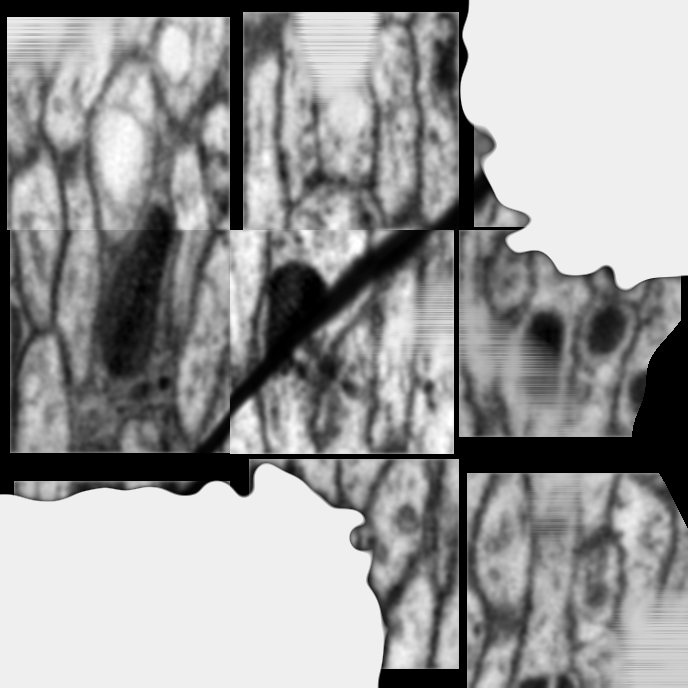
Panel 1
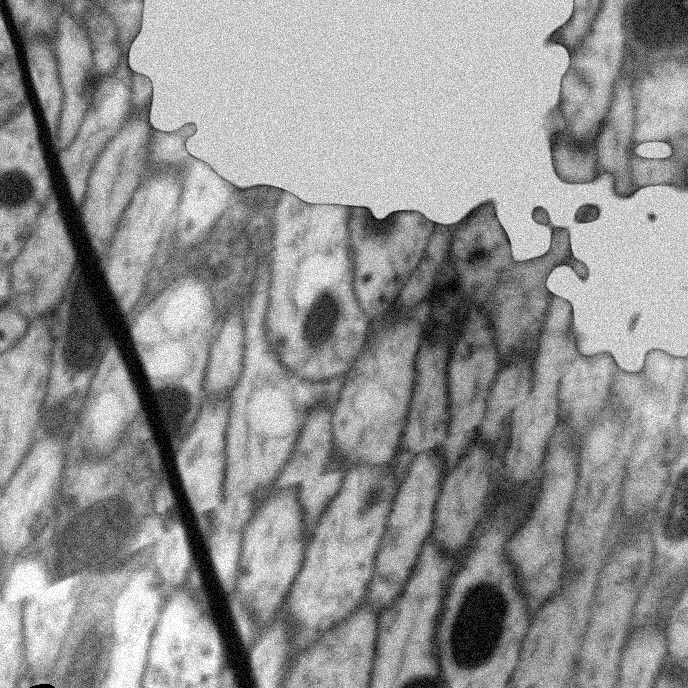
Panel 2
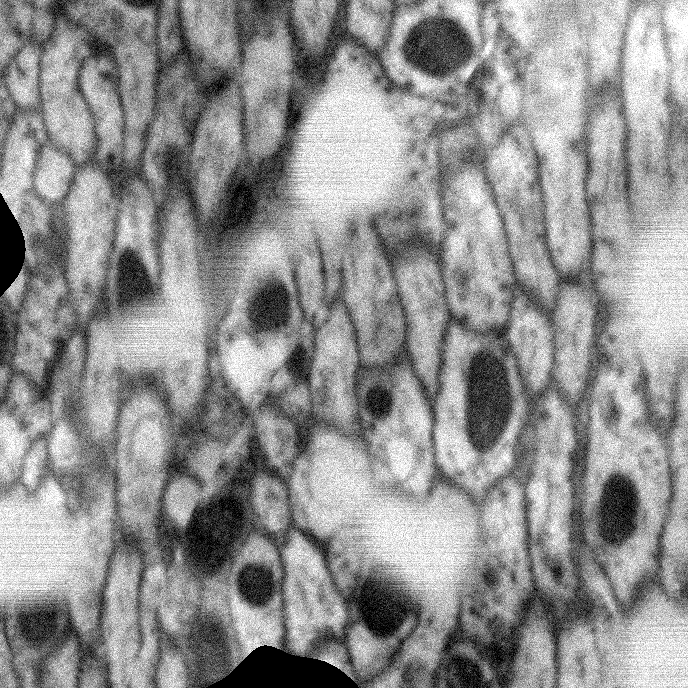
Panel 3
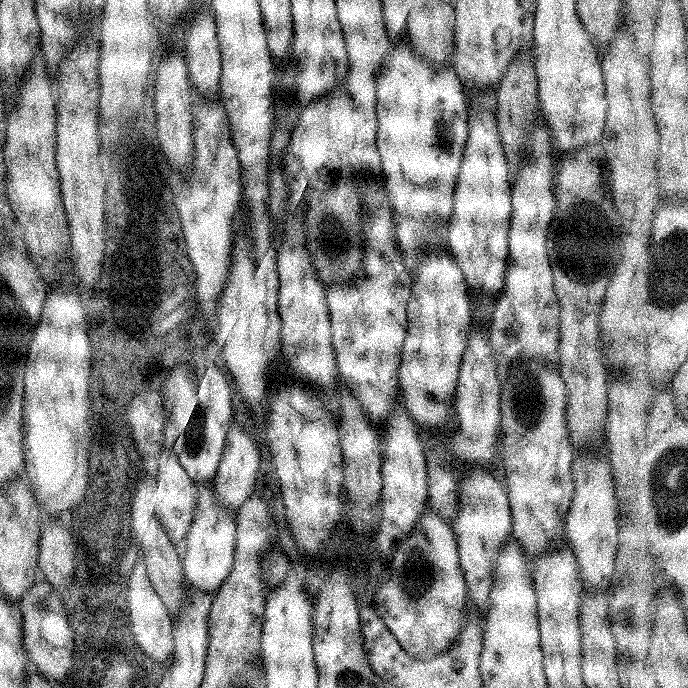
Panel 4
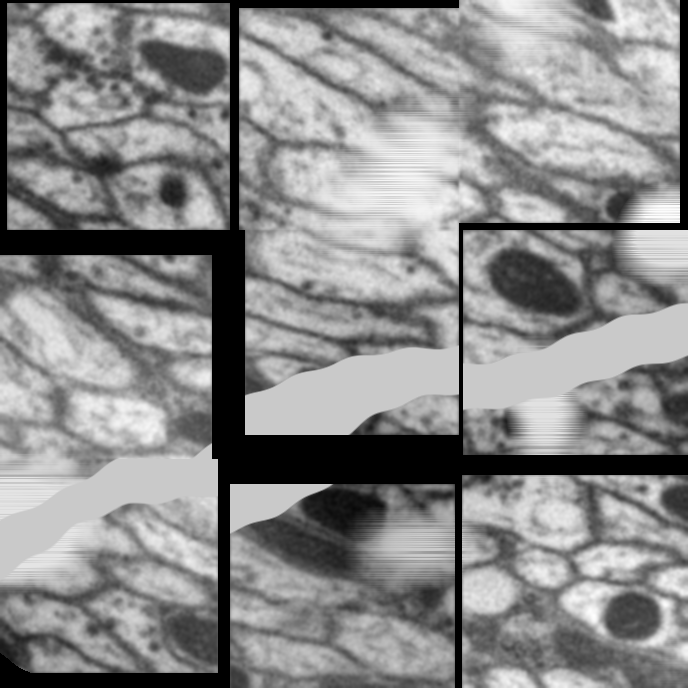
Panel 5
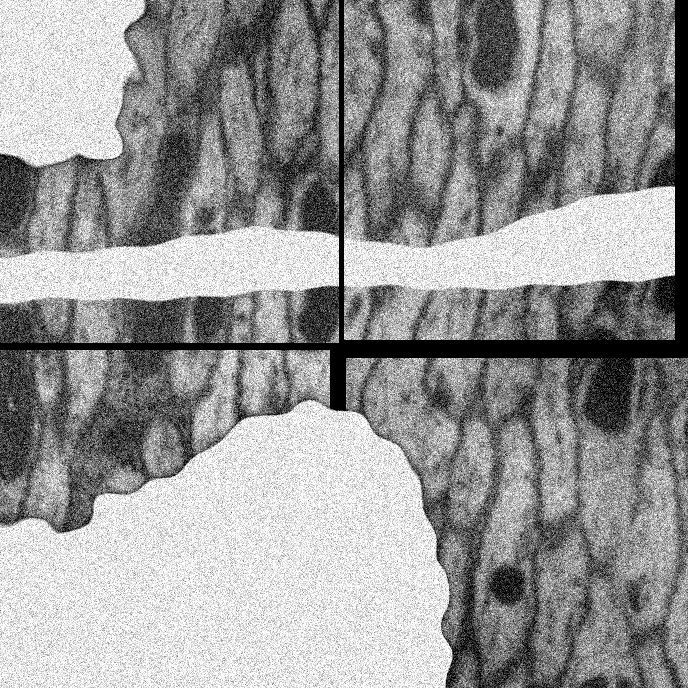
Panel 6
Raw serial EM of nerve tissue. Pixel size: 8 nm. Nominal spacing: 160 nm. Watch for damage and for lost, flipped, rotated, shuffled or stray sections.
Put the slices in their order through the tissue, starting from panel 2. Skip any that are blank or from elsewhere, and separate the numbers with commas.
2, 3, 5, 6, 1, 4

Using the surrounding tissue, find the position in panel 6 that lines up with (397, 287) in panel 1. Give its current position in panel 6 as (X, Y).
(465, 300)

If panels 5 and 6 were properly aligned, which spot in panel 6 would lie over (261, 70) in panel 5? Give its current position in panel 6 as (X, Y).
(505, 122)

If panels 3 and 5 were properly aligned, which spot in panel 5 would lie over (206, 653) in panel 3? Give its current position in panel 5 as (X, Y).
(679, 687)

